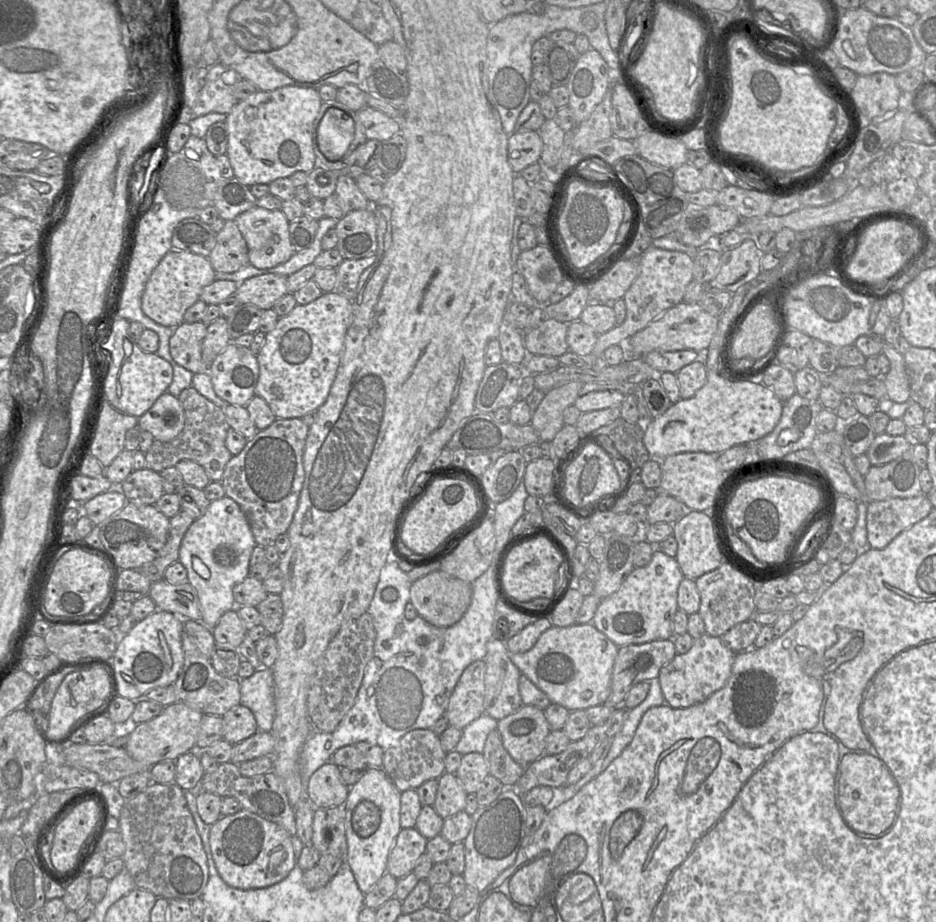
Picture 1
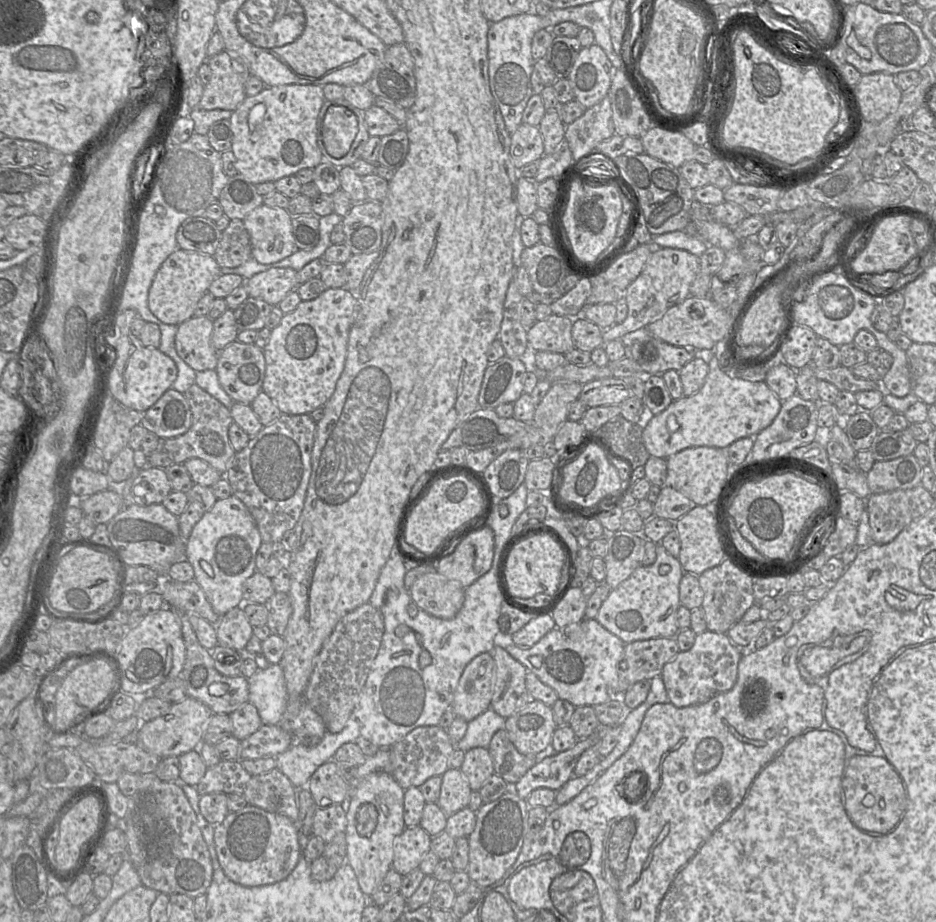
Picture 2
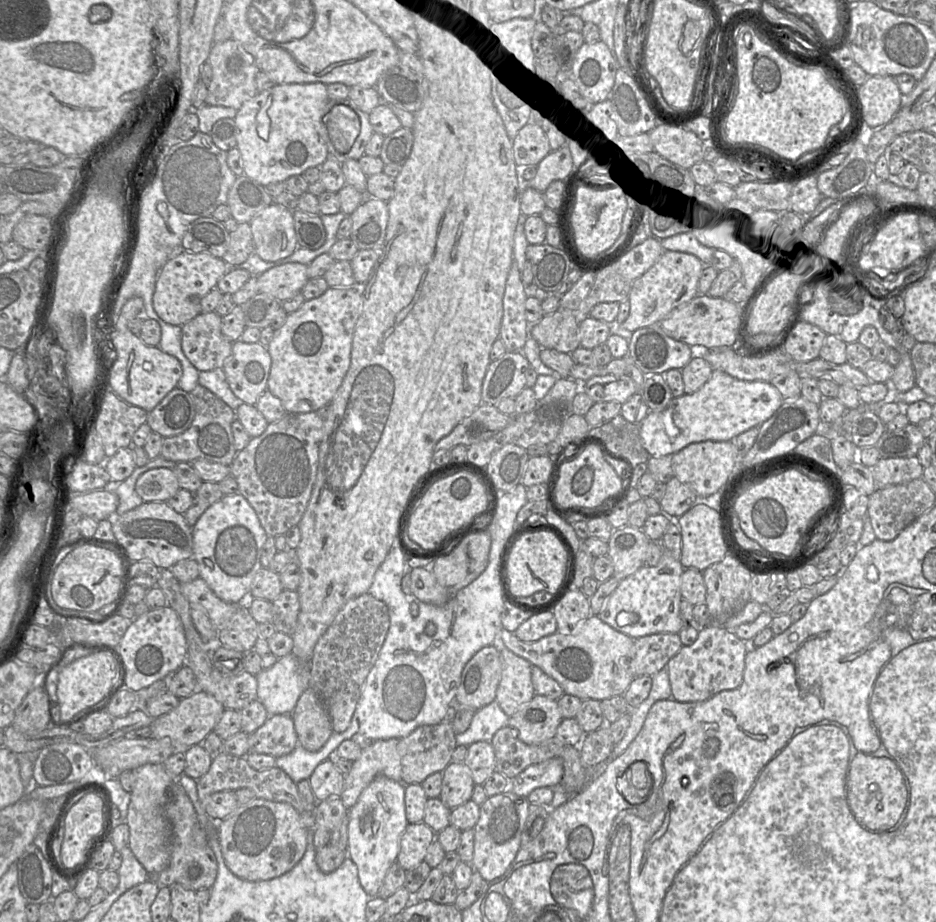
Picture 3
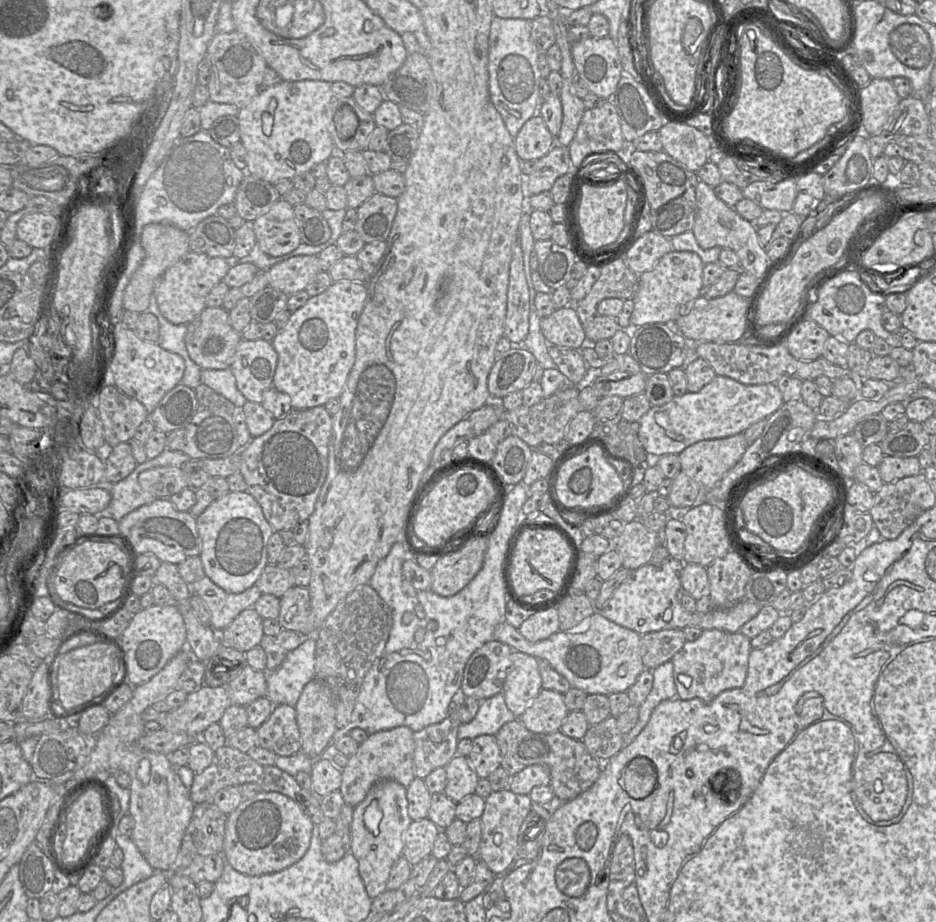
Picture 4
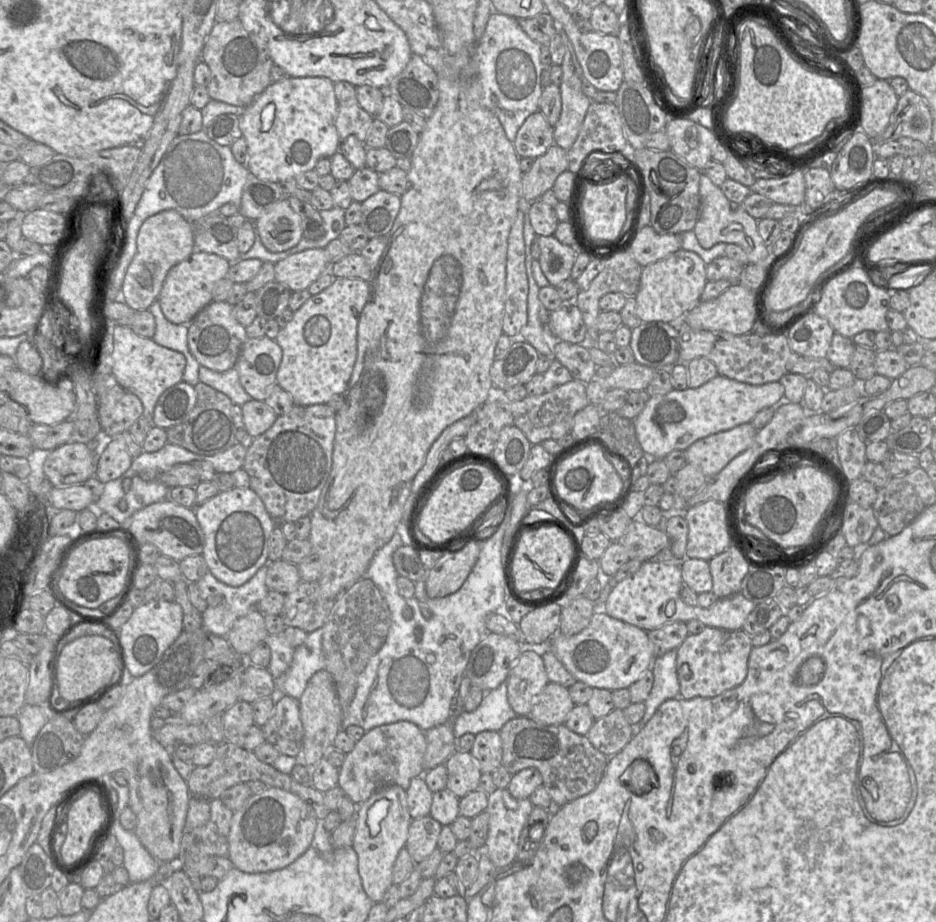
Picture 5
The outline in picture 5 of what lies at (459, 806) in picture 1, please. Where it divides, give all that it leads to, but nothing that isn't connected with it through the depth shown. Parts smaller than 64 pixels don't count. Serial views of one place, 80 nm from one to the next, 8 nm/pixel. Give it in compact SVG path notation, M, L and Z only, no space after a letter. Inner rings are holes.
M456 750L445 762L446 789L462 798L478 789L482 772L470 752Z

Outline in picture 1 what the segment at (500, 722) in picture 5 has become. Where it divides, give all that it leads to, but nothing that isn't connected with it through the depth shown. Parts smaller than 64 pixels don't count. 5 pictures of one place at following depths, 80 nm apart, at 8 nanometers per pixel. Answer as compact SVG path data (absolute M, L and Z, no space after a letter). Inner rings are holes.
M487 714L481 715L462 729L462 735L455 747L461 755L483 753L488 734L497 729L498 721Z

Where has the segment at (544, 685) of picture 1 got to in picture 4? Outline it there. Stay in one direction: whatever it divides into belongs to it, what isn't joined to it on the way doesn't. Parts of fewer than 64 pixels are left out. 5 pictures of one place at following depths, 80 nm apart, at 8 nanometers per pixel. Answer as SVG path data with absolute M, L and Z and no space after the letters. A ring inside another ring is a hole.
M597 610L574 629L559 630L537 642L527 640L517 628L506 621L496 627L493 639L509 645L513 650L547 660L568 680L571 687L587 694L626 692L645 669L641 657L641 635L605 618Z

